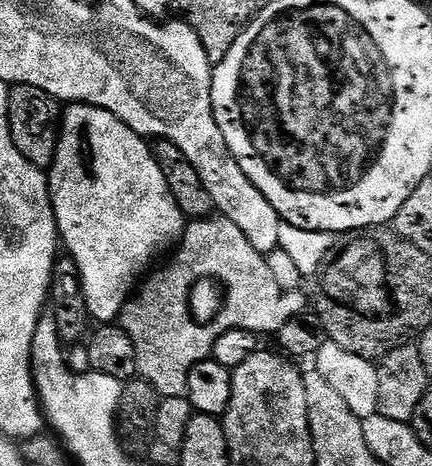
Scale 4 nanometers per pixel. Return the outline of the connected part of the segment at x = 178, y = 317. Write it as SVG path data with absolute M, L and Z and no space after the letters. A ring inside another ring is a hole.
M213 214L189 219L184 234L175 245L171 256L172 261L165 268L157 267L139 285L138 290L133 291L118 317L119 327L123 328L126 334L130 334L130 342L134 342L134 354L138 358L137 373L146 382L150 382L161 397L183 396L187 393L190 370L198 362L211 357L214 342L218 342L222 334L235 328L250 330L257 334L279 334L282 326L290 322L290 318L303 316L309 311L309 297L307 300L302 294L303 291L287 292L282 286L278 286L274 274L270 274L267 255L254 250L254 246L250 246L250 238L246 238L246 234L242 234L242 230L238 230L238 226L234 226L234 222L230 222L230 218L225 216ZM199 280L213 281L222 289L220 312L213 320L207 322L195 320L190 310L192 285L197 284Z

